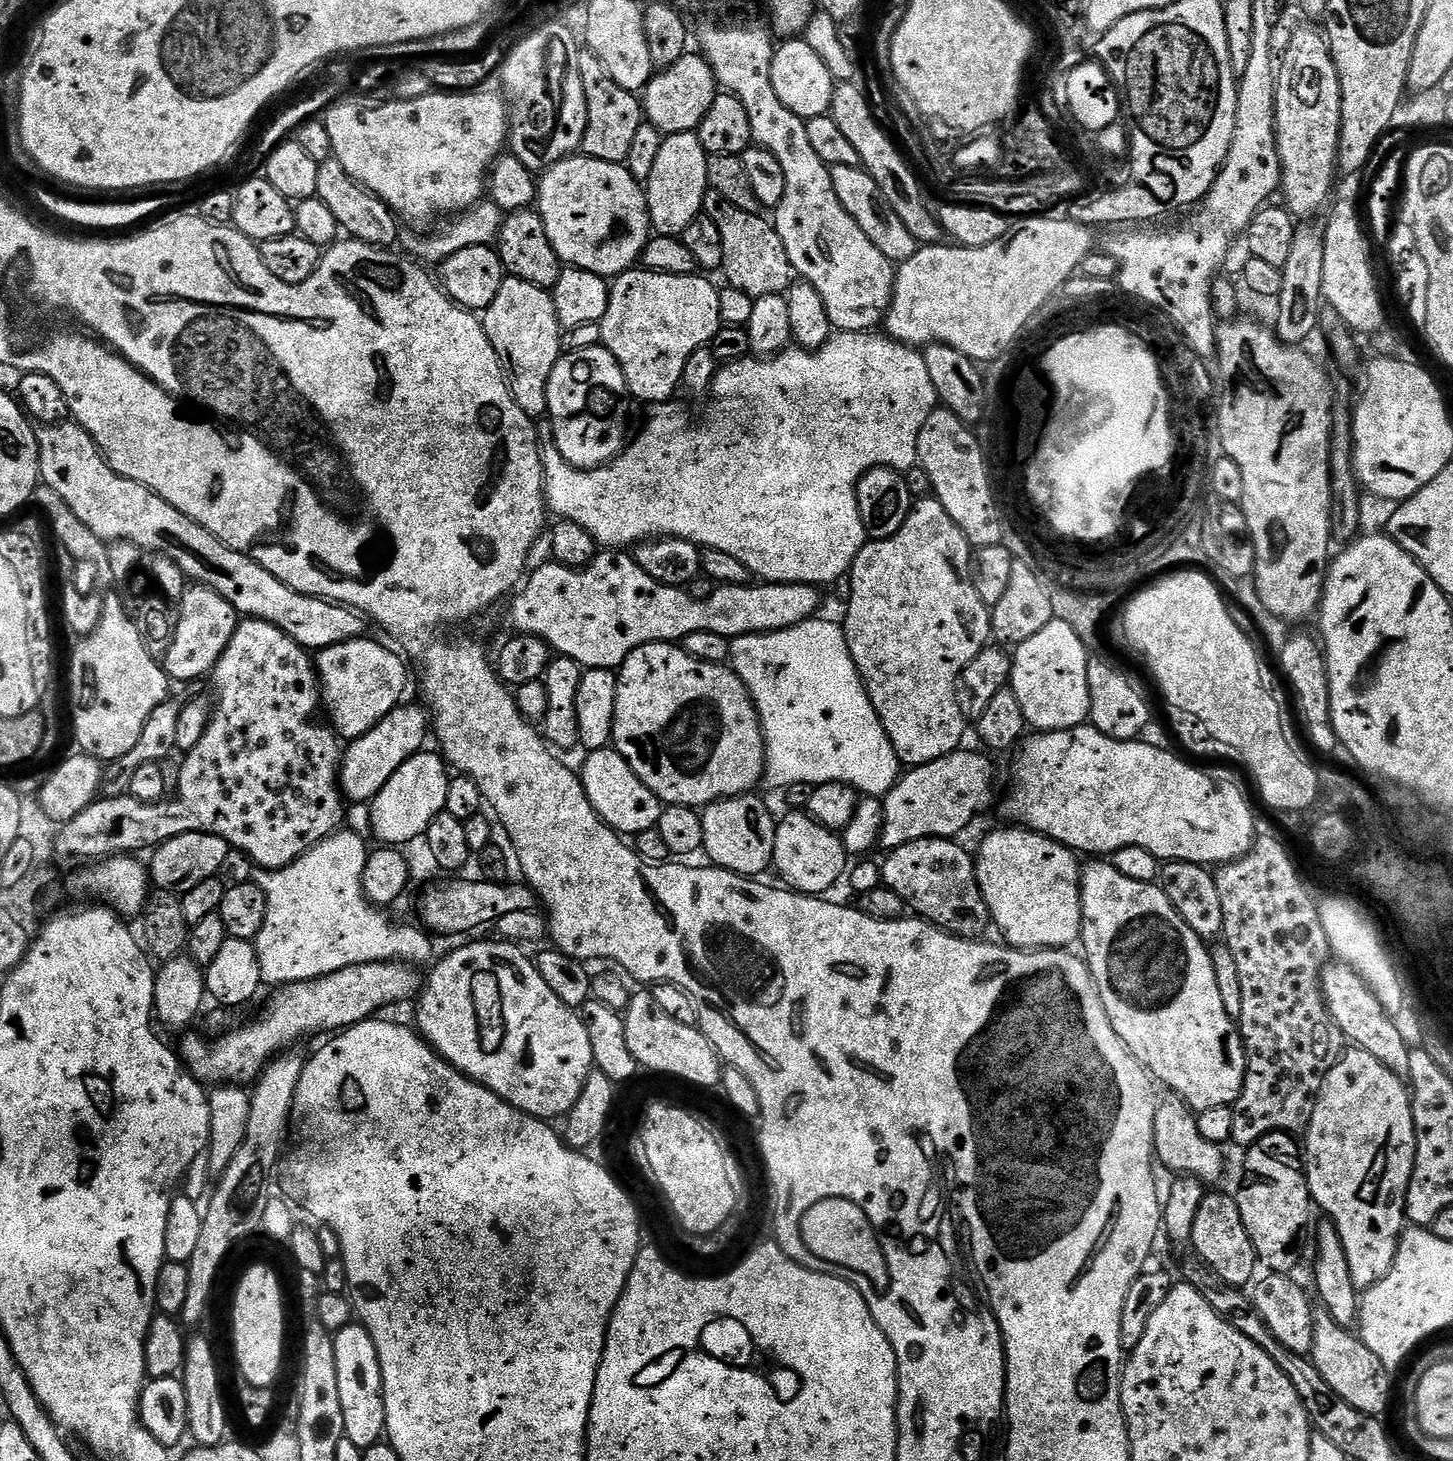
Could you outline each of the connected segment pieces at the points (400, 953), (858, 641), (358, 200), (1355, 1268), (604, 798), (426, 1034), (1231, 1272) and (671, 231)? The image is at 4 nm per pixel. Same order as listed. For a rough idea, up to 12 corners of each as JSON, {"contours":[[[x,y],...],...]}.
{"contours":[[[334,832],[268,895],[260,979],[433,963],[433,937],[365,896],[370,848]],[[942,502],[852,563],[844,637],[904,766],[963,745],[989,647]],[[320,165],[315,195],[351,239],[391,249],[402,228],[387,202]],[[1365,1048],[1306,1125],[1311,1203],[1358,1290],[1406,1224],[1413,1097]],[[611,747],[588,752],[584,789],[621,834],[653,831],[660,799]],[[504,940],[440,957],[415,1027],[545,1122],[594,1071],[590,1037]],[[1211,1191],[1190,1244],[1227,1284],[1259,1259],[1233,1195]],[[695,132],[665,135],[646,181],[658,236],[704,210],[709,154]]]}

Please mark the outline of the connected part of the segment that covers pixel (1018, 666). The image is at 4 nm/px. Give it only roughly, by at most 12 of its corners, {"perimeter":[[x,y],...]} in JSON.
{"perimeter":[[1055,618],[1015,645],[1010,687],[1033,729],[1088,720],[1090,649]]}

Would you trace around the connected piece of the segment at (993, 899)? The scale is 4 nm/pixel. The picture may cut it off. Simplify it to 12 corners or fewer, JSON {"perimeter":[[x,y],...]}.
{"perimeter":[[1023,826],[975,849],[1003,943],[1067,949],[1082,936],[1082,864]]}

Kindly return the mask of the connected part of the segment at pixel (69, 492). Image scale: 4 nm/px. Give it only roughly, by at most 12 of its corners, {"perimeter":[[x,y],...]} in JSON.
{"perimeter":[[75,422],[36,428],[40,478],[105,542],[168,556],[309,650],[365,635],[116,475]]}

